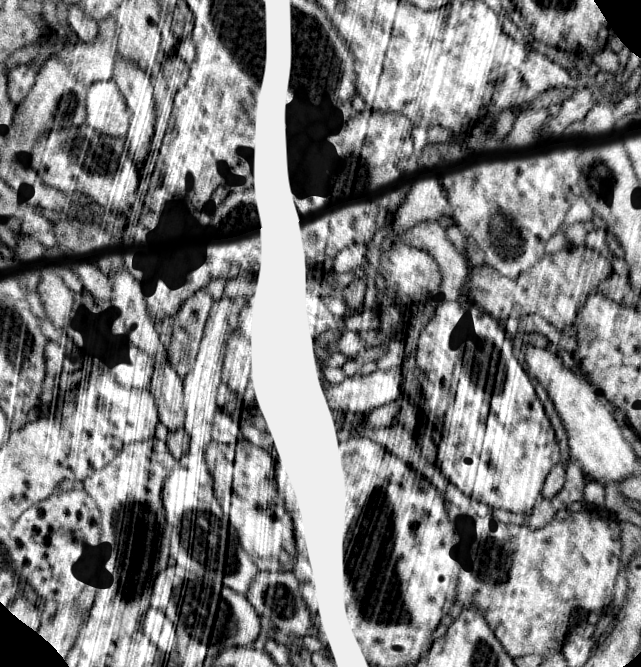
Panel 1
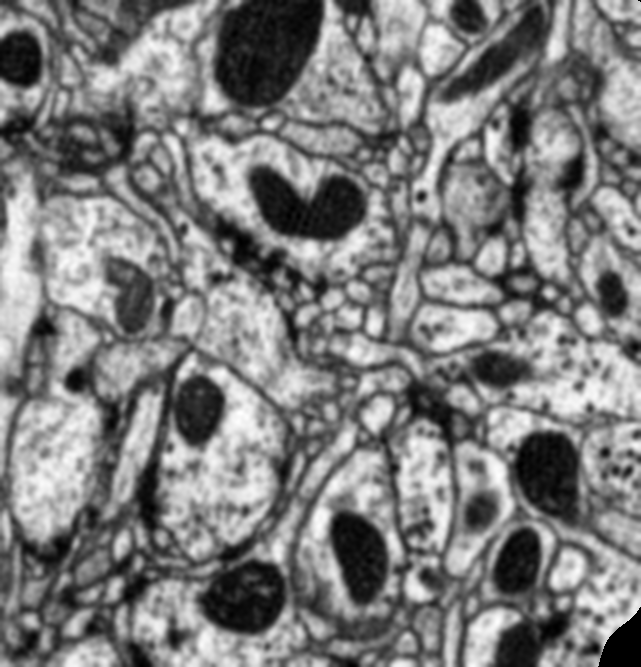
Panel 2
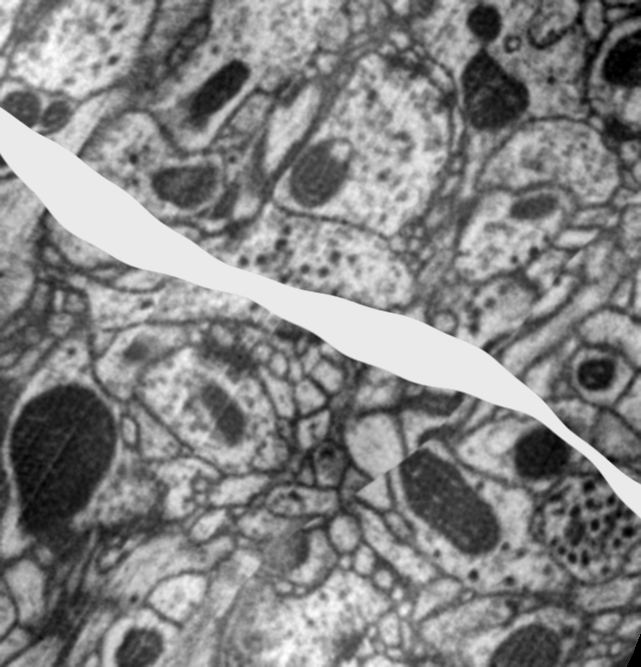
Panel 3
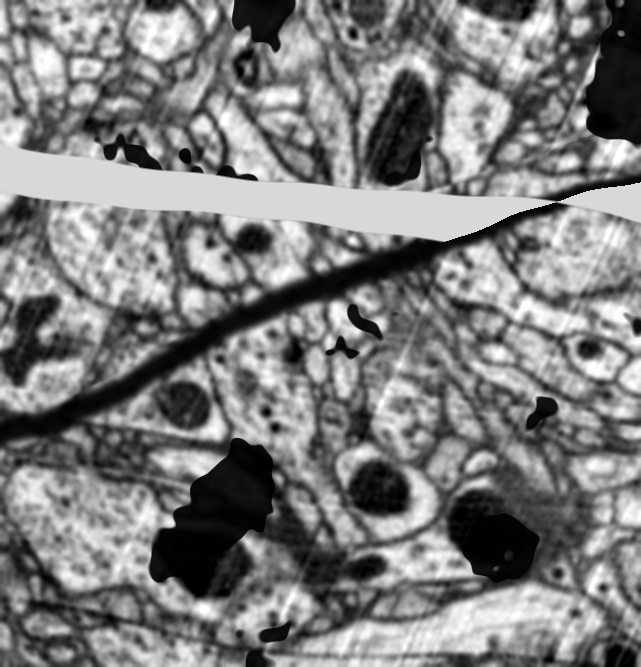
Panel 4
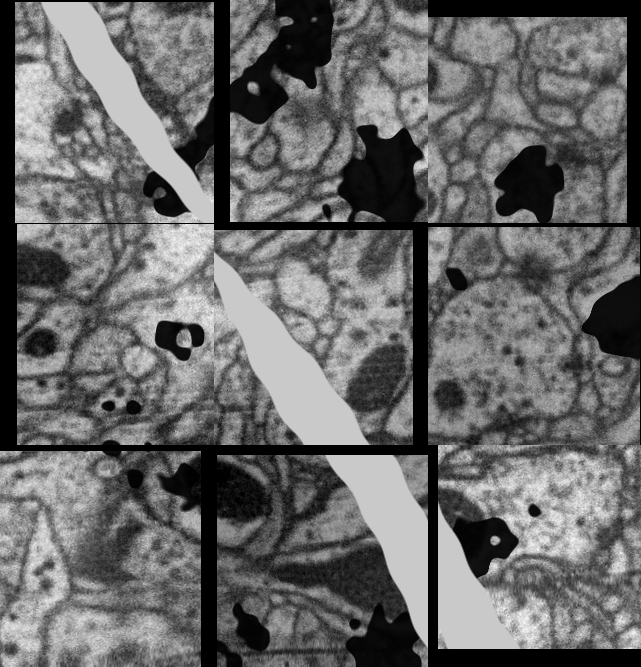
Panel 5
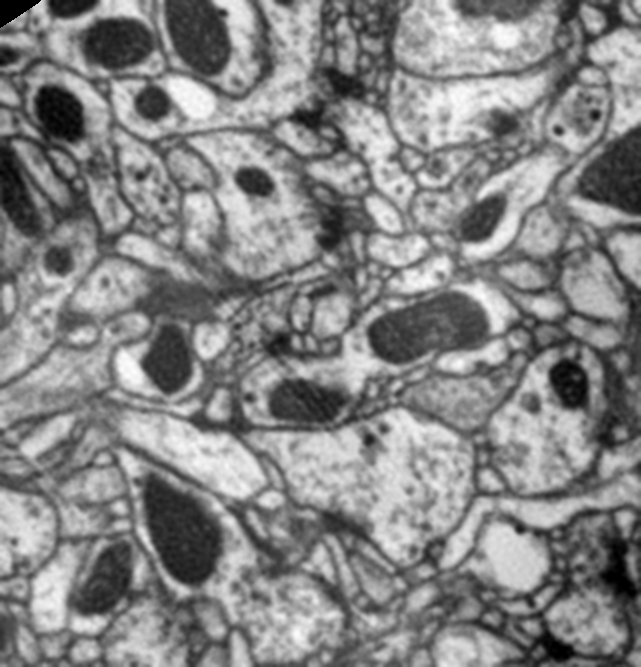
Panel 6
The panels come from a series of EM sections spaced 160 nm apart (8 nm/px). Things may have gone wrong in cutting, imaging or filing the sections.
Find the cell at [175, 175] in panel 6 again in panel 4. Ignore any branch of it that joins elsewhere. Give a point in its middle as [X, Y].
[541, 356]

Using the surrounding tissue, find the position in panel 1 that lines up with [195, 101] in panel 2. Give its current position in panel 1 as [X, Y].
[382, 93]

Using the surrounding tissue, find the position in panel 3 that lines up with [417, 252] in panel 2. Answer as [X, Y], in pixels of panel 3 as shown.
[308, 476]

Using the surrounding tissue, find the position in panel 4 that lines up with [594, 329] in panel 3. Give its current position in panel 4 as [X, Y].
[214, 81]

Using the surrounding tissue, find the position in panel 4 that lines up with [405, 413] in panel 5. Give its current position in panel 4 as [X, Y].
[218, 419]

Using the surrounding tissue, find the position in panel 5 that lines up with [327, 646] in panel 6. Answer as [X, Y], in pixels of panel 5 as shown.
[602, 484]

